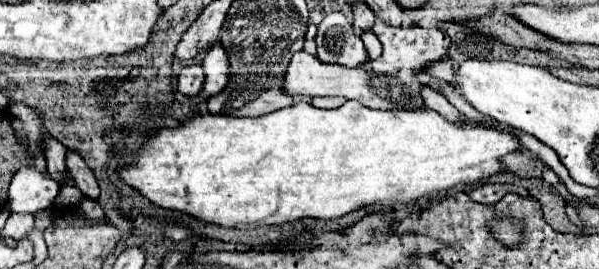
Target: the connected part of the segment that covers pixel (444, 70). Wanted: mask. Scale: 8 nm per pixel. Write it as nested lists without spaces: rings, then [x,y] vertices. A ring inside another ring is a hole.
[[[439,59],[437,63],[431,63],[429,67],[425,67],[425,73],[431,75],[431,77],[439,77],[439,79],[445,79],[447,83],[451,83],[451,77],[453,77],[453,61],[451,59]]]

